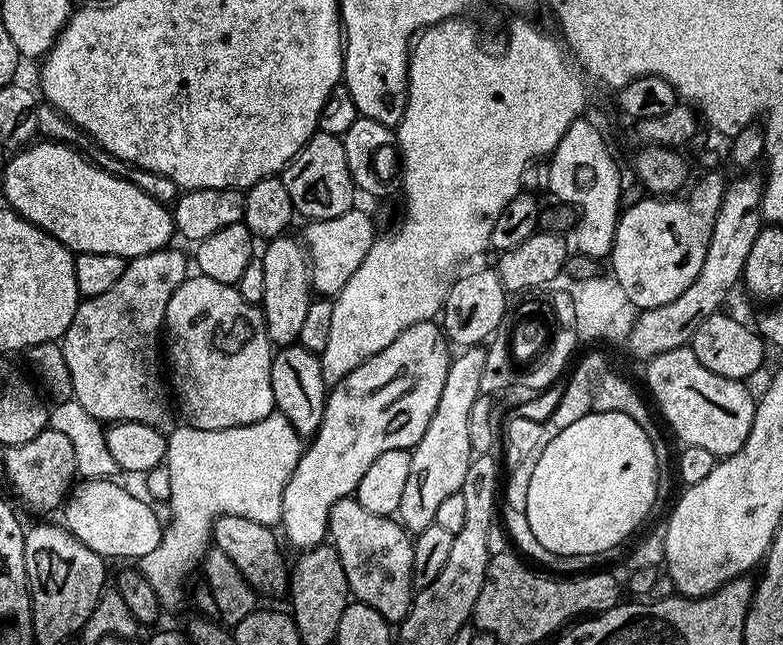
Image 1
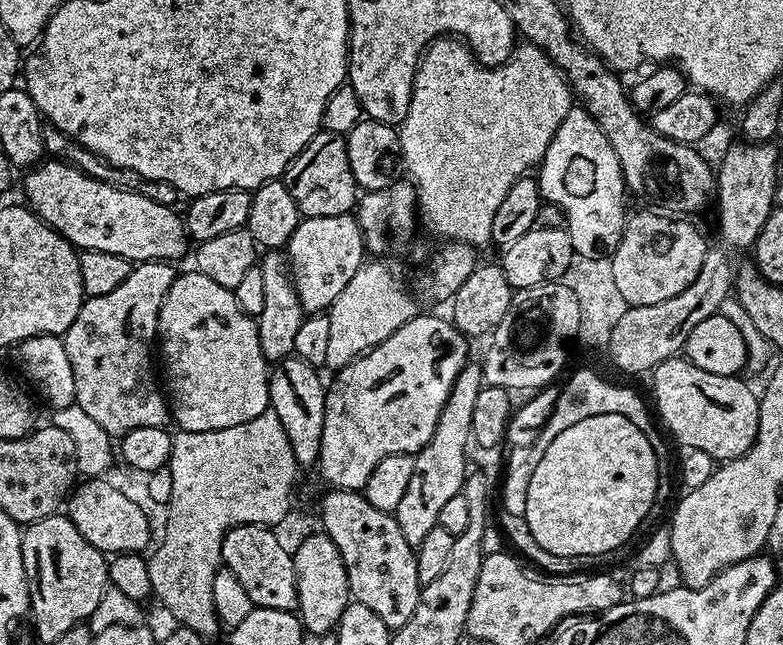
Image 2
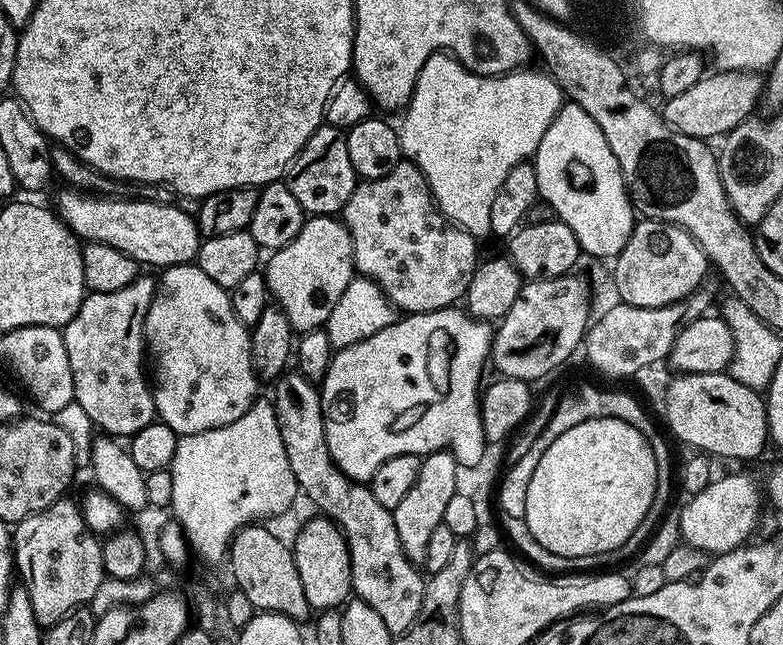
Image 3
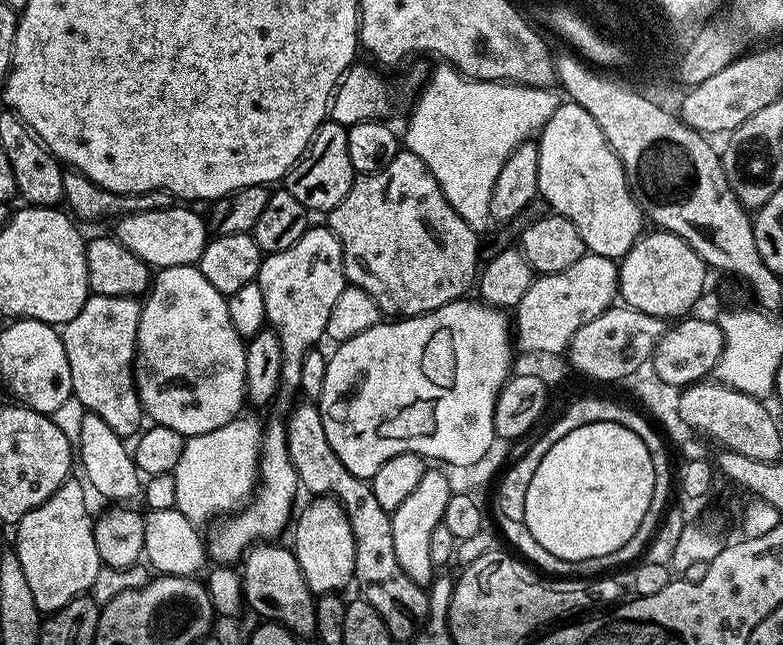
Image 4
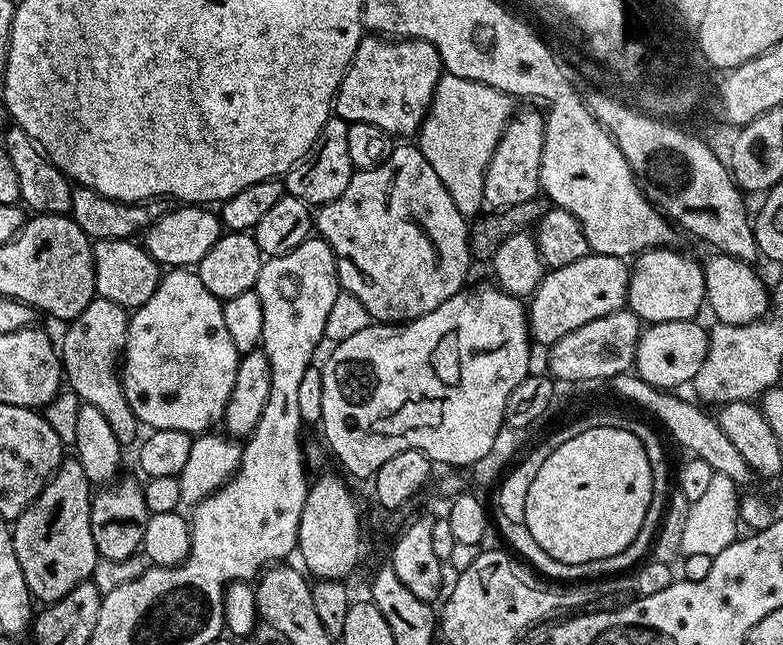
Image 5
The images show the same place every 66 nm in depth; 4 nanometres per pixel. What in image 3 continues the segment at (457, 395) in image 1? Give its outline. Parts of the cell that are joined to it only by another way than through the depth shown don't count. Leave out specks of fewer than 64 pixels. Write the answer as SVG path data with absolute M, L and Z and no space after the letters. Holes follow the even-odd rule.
M447 450L429 452L420 461L418 478L410 494L406 494L406 498L402 498L402 502L398 502L398 506L392 509L394 526L398 526L398 538L402 542L402 550L417 566L423 565L426 546L430 543L430 534L434 534L434 526L444 522L446 506L457 491L457 469L456 457L451 452Z

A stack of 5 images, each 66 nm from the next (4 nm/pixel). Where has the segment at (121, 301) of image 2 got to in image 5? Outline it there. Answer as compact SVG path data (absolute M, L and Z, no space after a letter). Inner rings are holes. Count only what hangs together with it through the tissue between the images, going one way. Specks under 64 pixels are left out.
M93 298L86 310L82 310L82 314L78 314L65 327L68 329L64 332L64 341L58 344L62 376L67 387L76 393L81 402L96 406L102 412L114 437L122 446L135 445L138 440L138 421L134 410L130 410L130 402L126 402L122 376L118 371L128 337L129 319L129 313L122 306L109 300Z

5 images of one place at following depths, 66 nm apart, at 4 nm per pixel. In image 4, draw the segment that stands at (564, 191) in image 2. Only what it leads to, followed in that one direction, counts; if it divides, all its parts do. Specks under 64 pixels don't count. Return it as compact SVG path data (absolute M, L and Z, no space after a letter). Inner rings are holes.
M571 102L557 103L554 114L546 122L546 126L539 133L538 147L540 153L538 154L538 186L540 187L539 195L544 197L549 203L551 211L557 216L565 216L570 218L570 222L574 222L574 226L578 226L578 234L582 234L582 242L585 249L593 256L605 256L614 261L619 261L627 252L634 246L634 242L639 240L646 228L646 217L636 205L635 198L632 197L632 192L628 189L628 179L624 177L624 167L621 166L620 160L614 154L612 147L606 142L606 138L602 134L602 130L598 126L598 122L594 122L594 118L590 118L590 114L586 110L582 110L582 106L573 104Z

